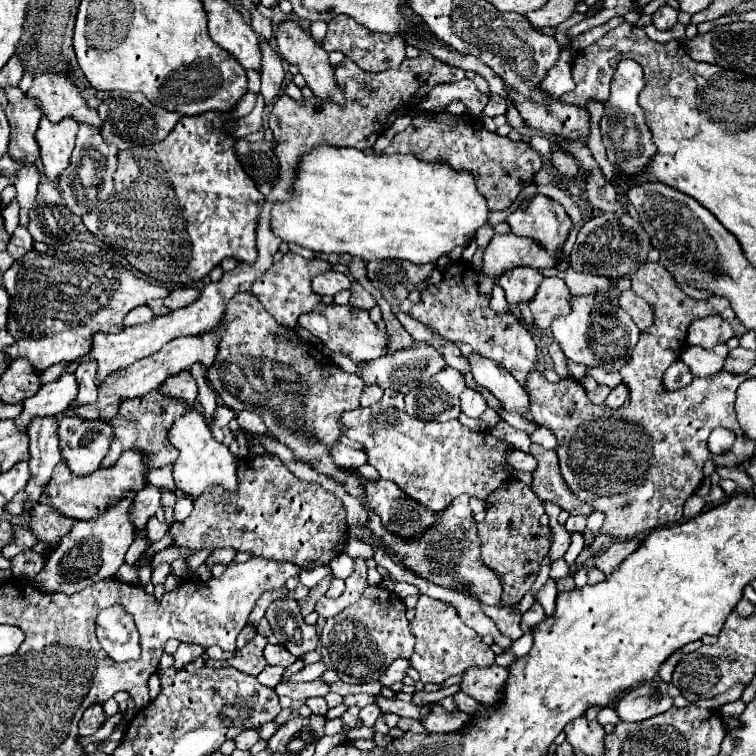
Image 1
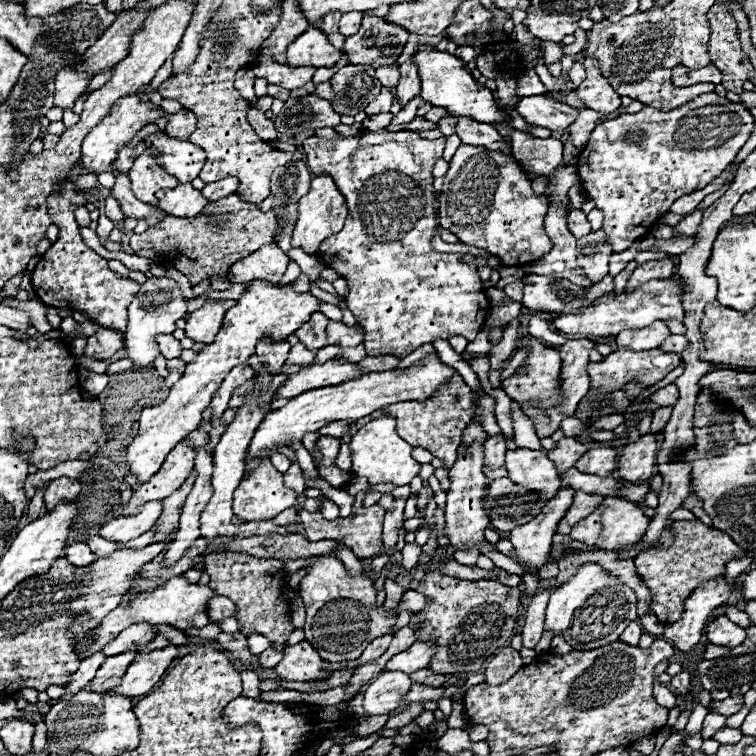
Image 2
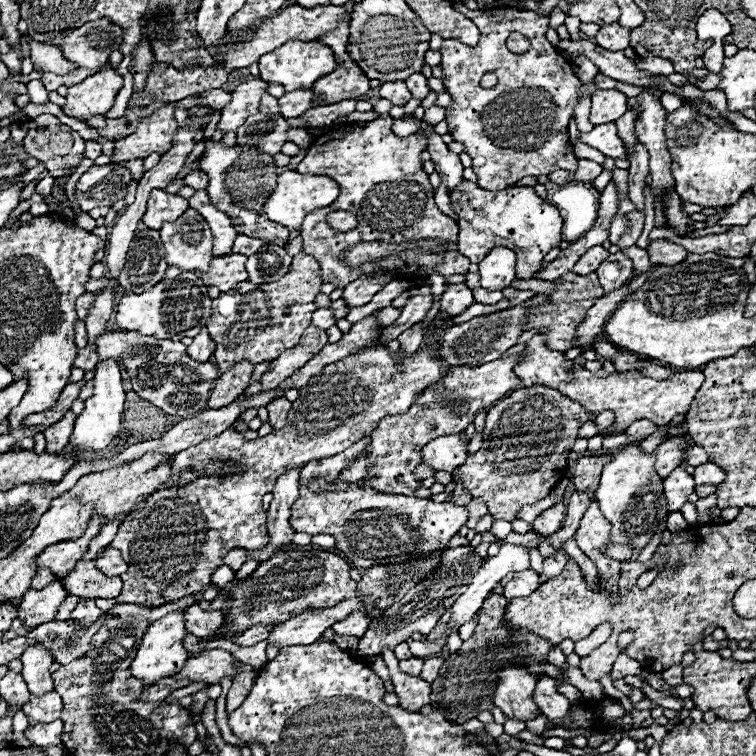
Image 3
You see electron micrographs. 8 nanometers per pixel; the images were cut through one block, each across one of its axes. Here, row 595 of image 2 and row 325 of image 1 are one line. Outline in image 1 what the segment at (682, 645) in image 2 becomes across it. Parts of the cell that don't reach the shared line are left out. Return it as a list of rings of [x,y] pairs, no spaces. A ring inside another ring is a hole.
[[[706,316],[706,320],[696,320],[688,332],[688,344],[714,348],[716,344],[726,344],[734,336],[732,326],[722,320],[722,316]]]

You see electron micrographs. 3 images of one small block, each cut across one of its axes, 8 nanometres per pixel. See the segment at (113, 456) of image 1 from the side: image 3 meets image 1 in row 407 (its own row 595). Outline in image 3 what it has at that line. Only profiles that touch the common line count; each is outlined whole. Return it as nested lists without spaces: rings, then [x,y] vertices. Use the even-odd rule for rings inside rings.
[[[438,342],[424,344],[410,356],[400,348],[398,356],[400,362],[392,358],[386,346],[358,350],[346,356],[344,360],[328,364],[322,370],[322,374],[314,376],[314,380],[306,384],[306,388],[298,390],[300,396],[292,402],[292,410],[284,428],[256,440],[244,440],[242,432],[230,426],[220,436],[214,436],[210,440],[204,440],[202,444],[178,452],[174,456],[172,474],[180,474],[184,470],[202,472],[210,462],[232,462],[244,470],[224,476],[200,474],[184,486],[160,488],[158,492],[152,492],[144,500],[144,504],[130,514],[130,518],[118,528],[118,534],[110,544],[110,548],[118,548],[122,552],[122,560],[128,564],[128,572],[122,574],[122,594],[116,600],[146,606],[160,606],[166,602],[180,600],[184,596],[202,592],[204,586],[210,584],[210,576],[218,566],[222,566],[222,556],[226,552],[234,548],[262,550],[270,542],[270,534],[266,530],[266,510],[262,508],[262,496],[274,490],[278,476],[282,476],[290,468],[302,468],[306,462],[318,460],[318,456],[330,456],[346,450],[350,444],[370,434],[378,426],[378,420],[382,420],[384,416],[396,416],[406,412],[406,408],[410,408],[410,404],[414,402],[414,396],[422,388],[426,388],[426,384],[434,384],[434,380],[440,380],[446,374],[446,370],[452,368],[438,356]],[[398,366],[402,366],[404,372],[398,372]],[[188,504],[196,504],[200,508],[188,508]]]

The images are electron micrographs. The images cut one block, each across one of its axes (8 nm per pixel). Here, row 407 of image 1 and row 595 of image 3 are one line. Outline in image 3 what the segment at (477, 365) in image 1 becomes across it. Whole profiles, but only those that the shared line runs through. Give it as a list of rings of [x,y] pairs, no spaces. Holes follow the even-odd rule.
[[[534,570],[516,572],[514,580],[510,580],[504,586],[504,596],[508,600],[512,600],[512,598],[526,598],[526,596],[530,596],[538,588],[538,584],[540,584],[540,580],[538,580],[538,574]]]

